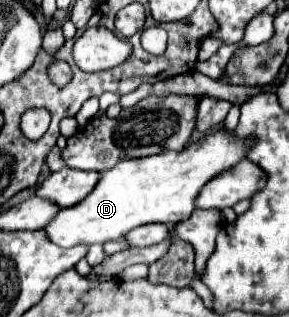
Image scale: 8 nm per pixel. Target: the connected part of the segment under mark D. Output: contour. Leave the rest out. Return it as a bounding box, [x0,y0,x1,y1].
[42,131,250,247]

